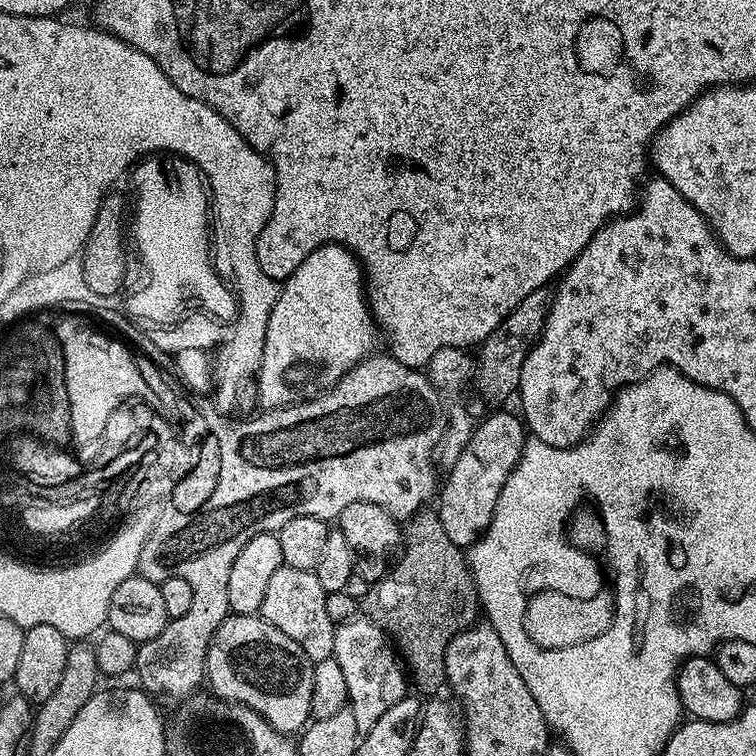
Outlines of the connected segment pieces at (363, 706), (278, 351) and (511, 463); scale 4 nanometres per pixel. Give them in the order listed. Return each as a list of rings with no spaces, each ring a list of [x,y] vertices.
[[[349,618],[336,624],[332,656],[346,678],[347,707],[352,709],[354,722],[358,722],[358,730],[363,734],[390,710],[390,706],[394,706],[394,702],[404,699],[410,684],[395,647],[382,629],[367,618],[356,619]]]
[[[324,244],[291,271],[288,281],[280,284],[278,302],[274,302],[274,310],[270,310],[266,346],[262,346],[262,362],[254,377],[256,400],[264,410],[300,404],[328,391],[354,365],[377,351],[378,325],[368,308],[360,261],[349,248],[343,248],[340,244]]]
[[[504,410],[493,411],[496,412],[493,416],[485,415],[477,423],[470,442],[466,442],[462,454],[458,454],[458,462],[447,469],[448,477],[445,480],[443,477],[438,492],[438,515],[442,530],[446,530],[450,542],[461,546],[471,546],[488,528],[494,506],[498,502],[498,494],[502,494],[502,486],[506,486],[506,478],[510,478],[526,443],[526,425],[523,419],[515,411],[500,411]]]

